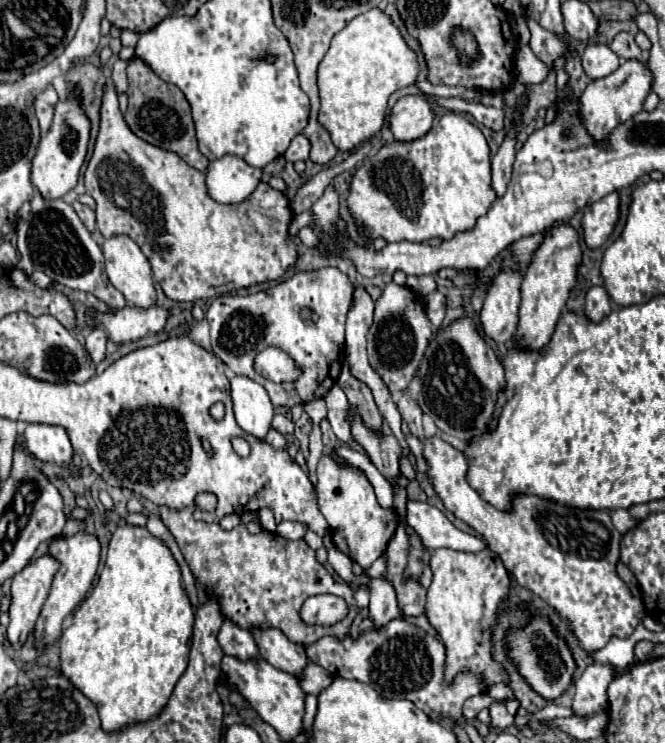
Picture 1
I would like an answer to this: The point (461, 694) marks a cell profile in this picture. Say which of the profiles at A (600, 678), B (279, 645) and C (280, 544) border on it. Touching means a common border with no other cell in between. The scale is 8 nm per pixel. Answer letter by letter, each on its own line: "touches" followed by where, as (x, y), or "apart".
A: apart
B: touches (306, 655)
C: touches (329, 636)

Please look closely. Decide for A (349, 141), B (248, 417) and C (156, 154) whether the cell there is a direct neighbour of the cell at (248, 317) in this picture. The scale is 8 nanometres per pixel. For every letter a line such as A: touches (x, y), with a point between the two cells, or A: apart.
A: apart
B: touches (259, 384)
C: touches (222, 295)

